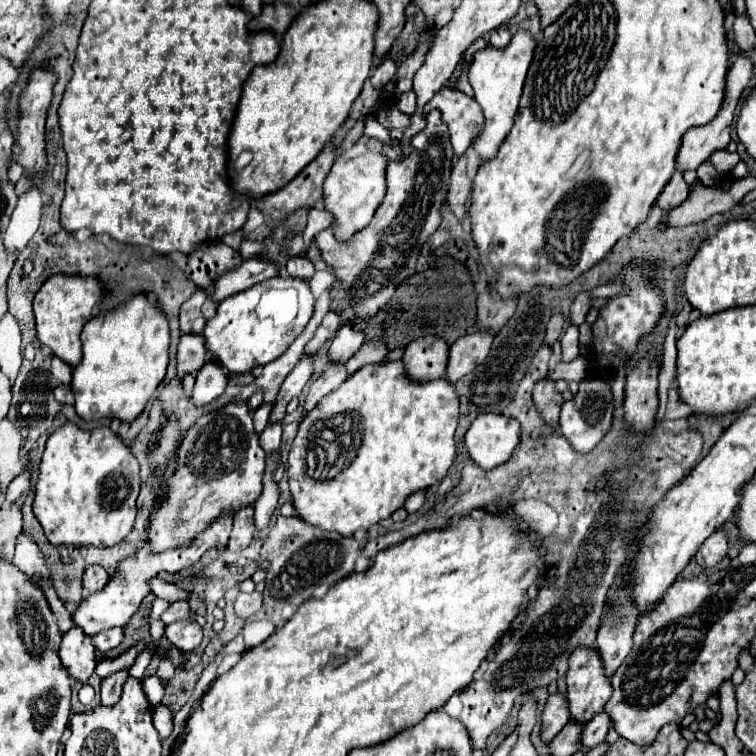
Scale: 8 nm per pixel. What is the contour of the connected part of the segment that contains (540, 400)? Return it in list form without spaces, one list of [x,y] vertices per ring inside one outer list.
[[[548,376],[542,378],[542,380],[534,386],[534,404],[536,404],[538,412],[542,414],[542,418],[544,418],[548,424],[558,426],[558,414],[560,414],[562,402],[564,402],[562,394],[556,390],[554,380],[550,380]]]

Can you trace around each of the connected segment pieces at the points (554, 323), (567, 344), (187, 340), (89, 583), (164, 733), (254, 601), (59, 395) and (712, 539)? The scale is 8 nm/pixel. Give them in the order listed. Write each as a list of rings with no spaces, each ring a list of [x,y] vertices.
[[[554,314],[554,316],[550,318],[550,322],[548,322],[548,332],[546,332],[546,342],[548,342],[548,346],[552,346],[552,344],[560,338],[564,322],[566,322],[566,316],[564,316],[564,314]]]
[[[574,324],[568,326],[568,330],[560,338],[560,344],[562,344],[562,358],[564,360],[574,360],[578,356],[578,328]]]
[[[184,334],[178,344],[176,356],[176,378],[182,380],[188,374],[196,374],[206,364],[204,338],[196,334]]]
[[[94,564],[94,566],[88,566],[88,568],[86,568],[84,584],[82,584],[82,586],[84,586],[88,592],[100,592],[100,590],[108,584],[108,580],[110,580],[108,572],[106,572],[102,566]]]
[[[158,704],[154,710],[154,726],[160,732],[160,738],[168,738],[172,732],[172,726],[174,726],[172,724],[172,712],[162,704]]]
[[[252,592],[252,594],[238,594],[236,602],[234,602],[234,608],[236,608],[236,616],[238,618],[252,618],[260,608],[262,608],[262,594],[260,592]]]
[[[62,384],[54,390],[54,396],[60,404],[74,404],[74,396],[72,396],[72,388],[68,384]]]
[[[720,528],[712,536],[708,536],[708,540],[696,552],[694,560],[696,560],[696,564],[700,564],[704,568],[714,568],[726,556],[726,550],[728,550],[728,536]]]

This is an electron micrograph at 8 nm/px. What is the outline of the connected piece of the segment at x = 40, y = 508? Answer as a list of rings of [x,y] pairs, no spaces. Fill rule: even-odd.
[[[66,422],[48,436],[36,480],[34,514],[52,546],[116,546],[134,528],[140,464],[110,428],[92,432]]]

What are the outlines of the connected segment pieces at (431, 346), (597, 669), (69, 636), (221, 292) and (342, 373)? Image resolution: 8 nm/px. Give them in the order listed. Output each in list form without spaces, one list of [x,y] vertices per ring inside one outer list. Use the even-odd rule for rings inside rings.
[[[424,336],[410,342],[402,356],[406,376],[412,382],[430,382],[444,376],[448,364],[448,344],[436,336]]]
[[[576,648],[570,656],[570,676],[568,682],[568,712],[570,720],[576,724],[586,724],[594,718],[594,714],[602,712],[604,704],[612,694],[610,678],[602,672],[602,660],[596,650]]]
[[[76,626],[70,628],[62,636],[60,660],[62,660],[62,666],[66,668],[70,678],[74,678],[78,682],[86,682],[96,668],[96,654],[94,654],[94,646],[90,642],[90,636],[86,636]]]
[[[254,256],[246,262],[242,262],[238,268],[232,268],[230,272],[226,272],[226,276],[216,280],[212,300],[222,302],[224,298],[234,296],[242,290],[248,290],[248,288],[252,288],[252,286],[260,284],[262,280],[268,280],[276,274],[278,274],[278,266]]]
[[[330,364],[328,370],[316,382],[312,382],[310,392],[308,392],[306,400],[304,400],[304,412],[302,412],[302,416],[306,416],[318,404],[320,398],[324,398],[326,394],[334,392],[344,380],[346,380],[346,368],[338,366],[338,364]]]

